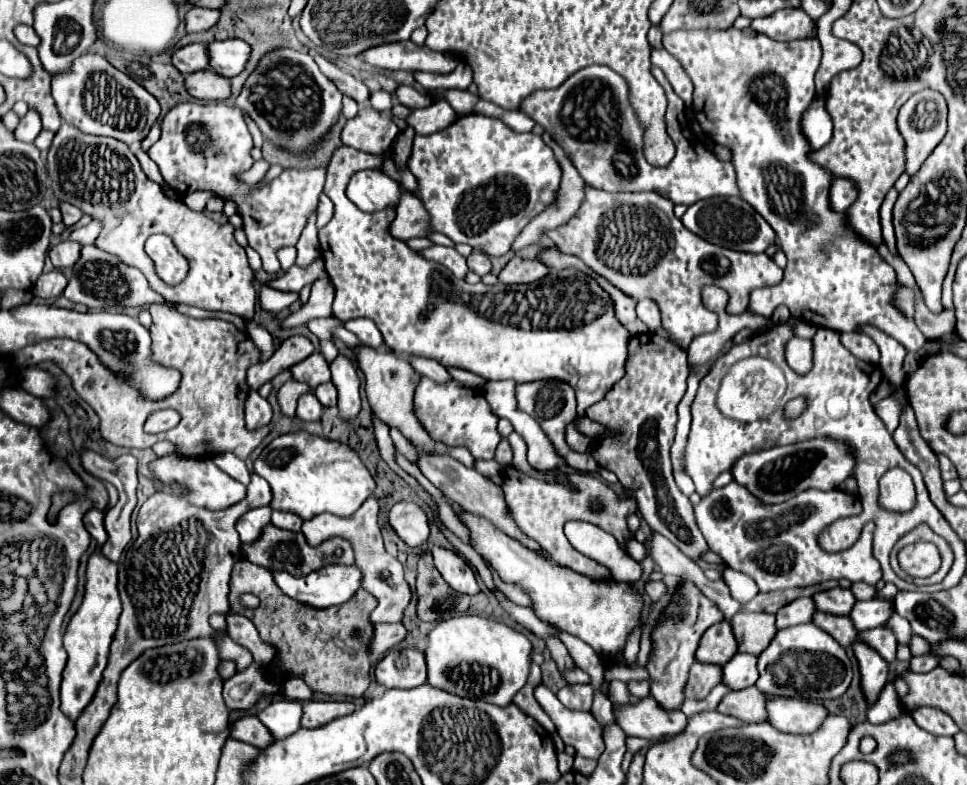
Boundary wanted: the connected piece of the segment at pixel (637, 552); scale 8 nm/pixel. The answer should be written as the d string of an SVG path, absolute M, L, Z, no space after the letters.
M630 539L626 546L628 554L639 563L648 556L647 548L635 539Z

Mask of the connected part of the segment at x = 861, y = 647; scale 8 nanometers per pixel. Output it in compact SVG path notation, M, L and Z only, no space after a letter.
M861 639L853 643L853 651L855 651L855 657L859 661L859 669L861 669L863 693L867 697L867 701L873 703L879 697L879 691L883 689L883 685L887 683L889 663L873 647L869 647Z

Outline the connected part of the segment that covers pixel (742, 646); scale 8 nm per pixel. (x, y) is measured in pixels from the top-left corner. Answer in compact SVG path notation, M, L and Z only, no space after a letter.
M739 611L733 619L733 633L739 641L739 651L743 653L753 653L759 655L771 639L777 633L775 627L775 615L771 613L749 613L749 611Z

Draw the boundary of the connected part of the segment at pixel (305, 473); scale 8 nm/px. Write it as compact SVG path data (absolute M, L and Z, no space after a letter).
M289 431L275 437L255 459L255 473L269 481L273 489L271 507L313 519L319 513L351 517L375 491L375 481L349 445L323 439L307 431Z

